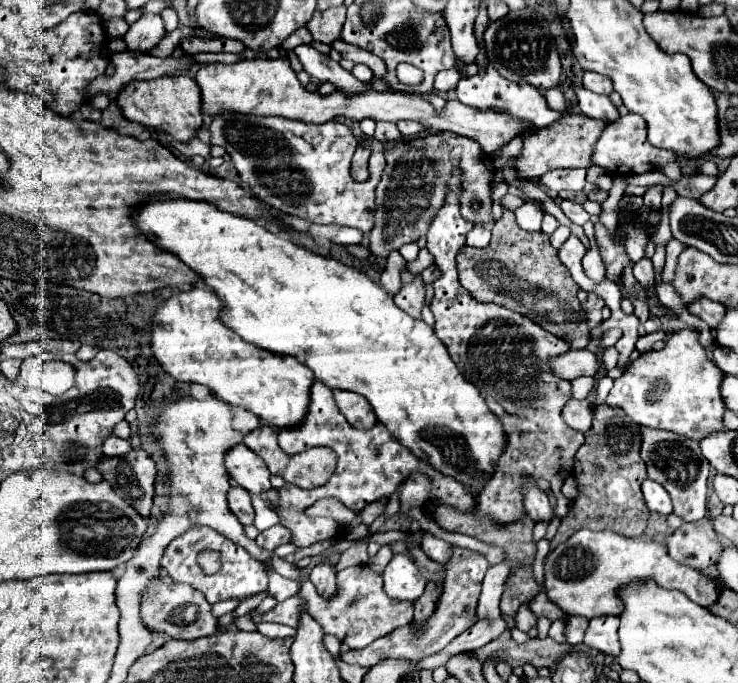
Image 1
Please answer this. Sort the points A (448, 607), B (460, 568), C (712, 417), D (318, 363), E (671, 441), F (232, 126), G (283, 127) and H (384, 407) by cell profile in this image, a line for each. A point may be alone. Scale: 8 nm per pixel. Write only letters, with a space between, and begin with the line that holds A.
A B
C
D H
E
F G

